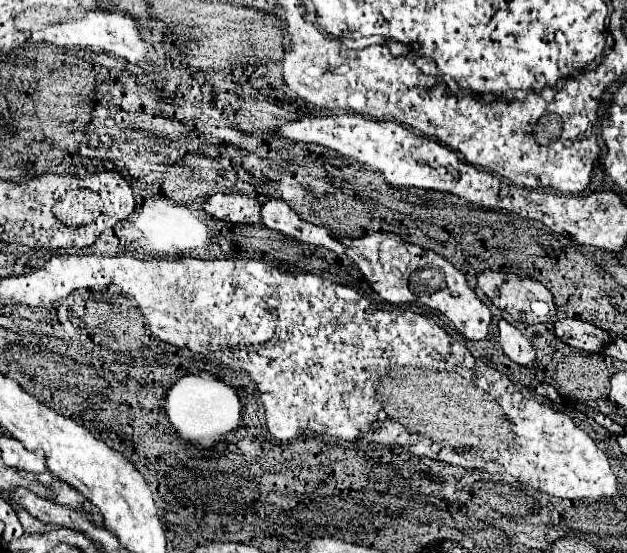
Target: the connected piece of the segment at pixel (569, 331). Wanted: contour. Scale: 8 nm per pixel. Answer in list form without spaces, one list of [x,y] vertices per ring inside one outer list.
[[[577,318],[557,320],[553,324],[553,332],[561,342],[585,352],[601,352],[601,344],[605,344],[605,340],[611,340],[605,330],[595,328]]]

